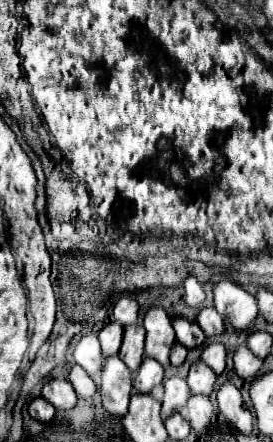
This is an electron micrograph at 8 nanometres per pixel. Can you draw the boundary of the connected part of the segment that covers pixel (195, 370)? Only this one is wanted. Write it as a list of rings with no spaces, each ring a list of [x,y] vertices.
[[[201,359],[195,361],[189,369],[187,375],[187,385],[191,389],[193,395],[211,395],[213,385],[215,385],[217,375],[211,371],[211,367],[207,367]]]

